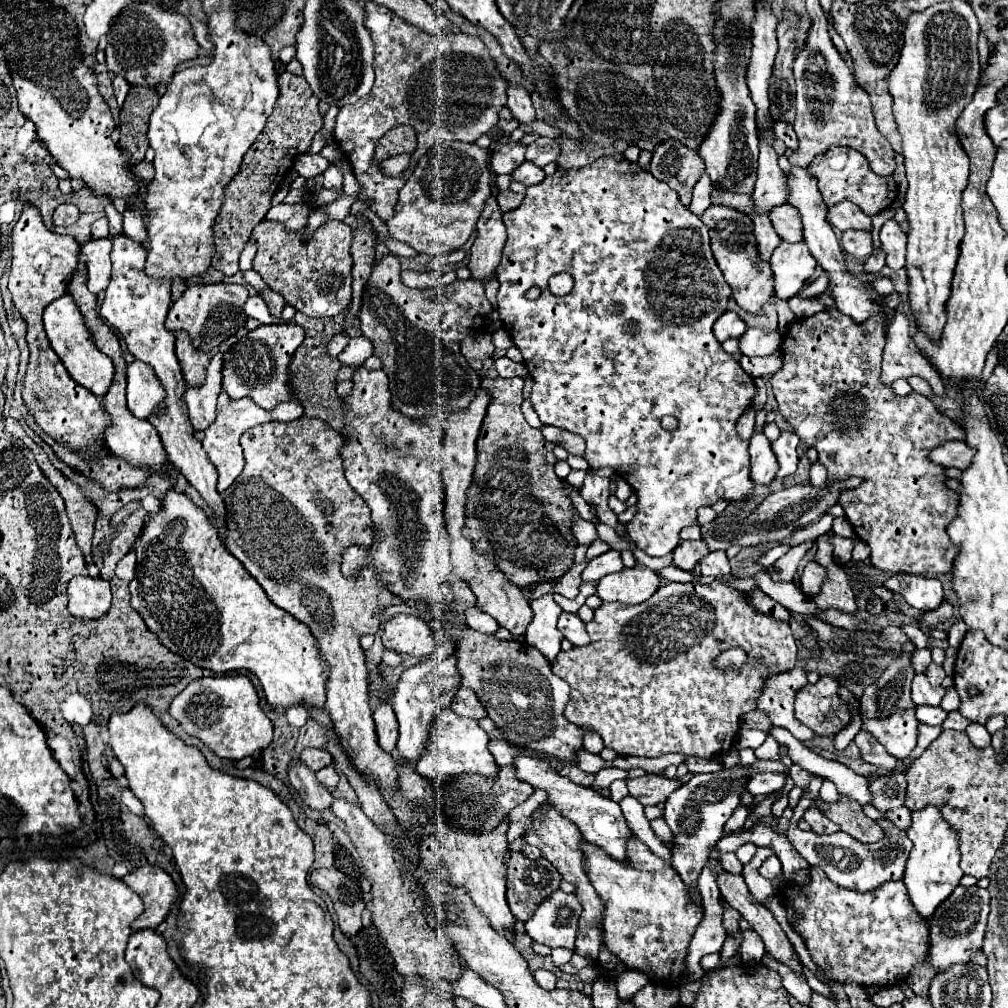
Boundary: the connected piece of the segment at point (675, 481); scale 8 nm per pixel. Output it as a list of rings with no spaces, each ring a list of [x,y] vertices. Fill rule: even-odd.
[[[601,156],[589,166],[583,166],[579,170],[561,168],[553,176],[547,176],[541,184],[529,186],[519,208],[503,214],[503,224],[507,228],[507,242],[503,246],[503,260],[497,268],[497,280],[501,284],[497,294],[499,316],[505,330],[511,334],[515,346],[521,350],[525,366],[533,378],[533,410],[537,412],[543,424],[557,426],[581,436],[587,442],[587,462],[591,468],[611,466],[633,488],[633,492],[637,494],[637,514],[627,524],[629,540],[637,548],[645,550],[645,554],[649,556],[665,556],[673,552],[673,548],[679,544],[679,532],[687,526],[697,524],[697,510],[701,506],[711,506],[717,500],[727,500],[729,504],[743,504],[753,498],[755,484],[749,478],[749,444],[737,436],[735,426],[741,414],[751,406],[755,398],[755,384],[753,378],[739,366],[739,362],[735,362],[731,354],[721,348],[721,344],[711,332],[715,320],[727,310],[731,288],[725,282],[711,254],[709,228],[701,222],[701,218],[691,214],[689,208],[679,202],[679,194],[671,190],[665,182],[653,178],[649,170],[627,162],[625,158],[617,160],[613,156]],[[557,272],[567,272],[575,280],[573,290],[563,298],[553,296],[547,288],[547,280]],[[533,286],[537,286],[541,294],[537,300],[527,300],[525,292]],[[629,322],[637,324],[639,330],[635,330],[635,334],[625,330]],[[663,416],[675,416],[679,420],[679,426],[673,432],[663,430],[659,426],[659,420]]]

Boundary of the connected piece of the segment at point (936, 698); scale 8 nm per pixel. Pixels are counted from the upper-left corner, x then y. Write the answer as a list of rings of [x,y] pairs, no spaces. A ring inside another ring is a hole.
[[[917,674],[915,680],[913,680],[913,692],[911,692],[911,698],[915,700],[917,706],[939,706],[941,698],[946,693],[946,689],[942,686],[933,688],[929,682],[927,682],[927,676],[925,674]]]

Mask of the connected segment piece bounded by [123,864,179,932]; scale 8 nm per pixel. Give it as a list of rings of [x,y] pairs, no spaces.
[[[151,864],[141,866],[135,872],[127,874],[123,882],[129,888],[133,888],[145,904],[143,914],[137,916],[133,922],[135,932],[147,930],[147,928],[155,930],[165,920],[165,916],[171,910],[171,904],[179,896],[171,876],[163,872],[159,866],[151,866]]]

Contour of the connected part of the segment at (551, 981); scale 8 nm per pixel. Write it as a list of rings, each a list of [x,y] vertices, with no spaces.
[[[535,970],[533,972],[533,978],[535,978],[535,982],[543,990],[553,990],[555,988],[555,982],[557,982],[557,976],[553,972],[547,972],[547,970]]]

